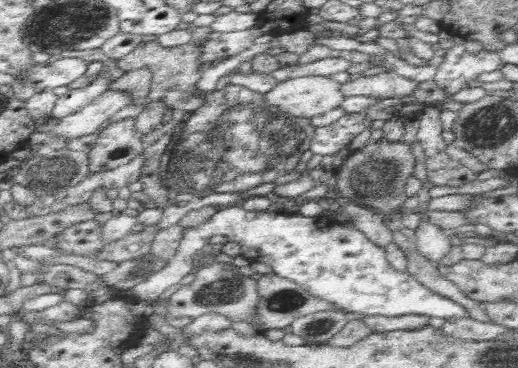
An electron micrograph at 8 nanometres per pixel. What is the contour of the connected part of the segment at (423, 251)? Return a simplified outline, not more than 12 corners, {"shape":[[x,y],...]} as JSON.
{"shape":[[434,185],[416,196],[421,216],[414,230],[420,257],[438,262],[450,251],[449,232],[429,222],[427,202]]}

